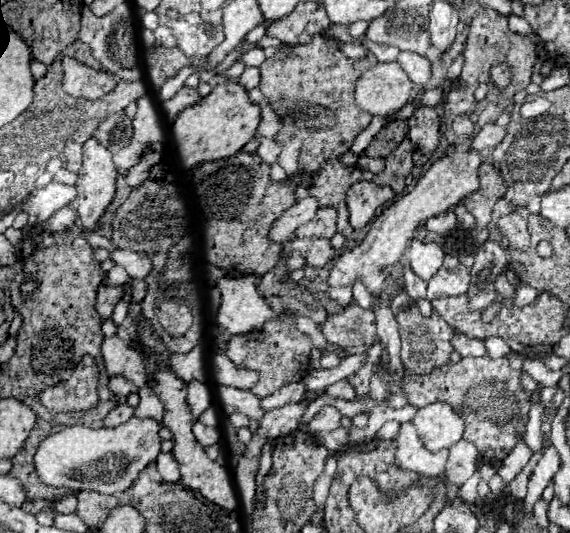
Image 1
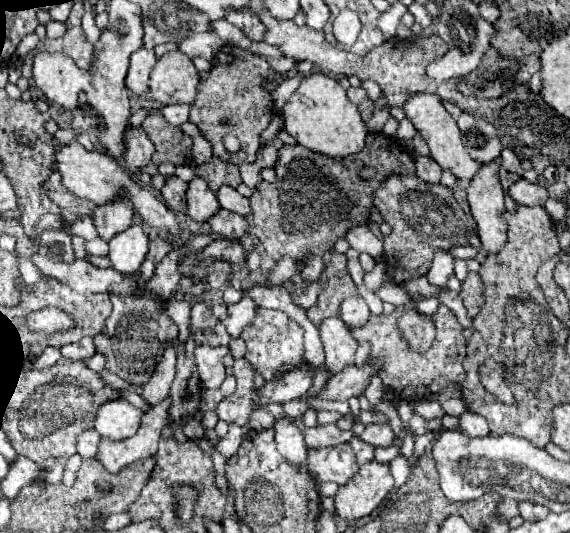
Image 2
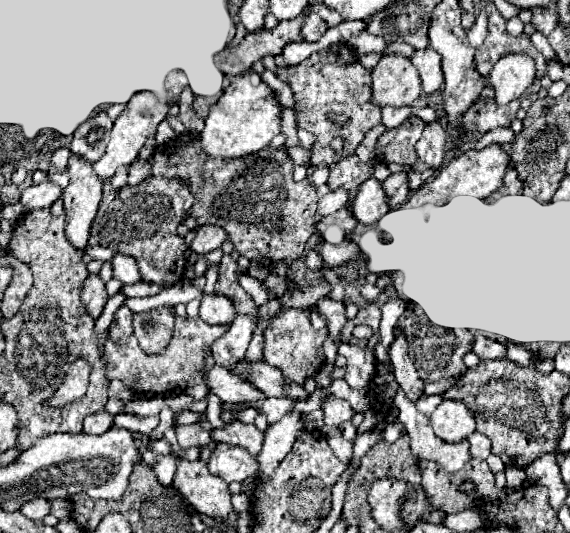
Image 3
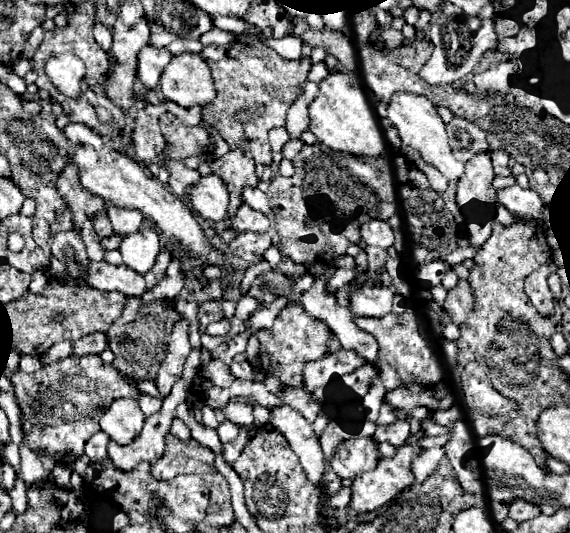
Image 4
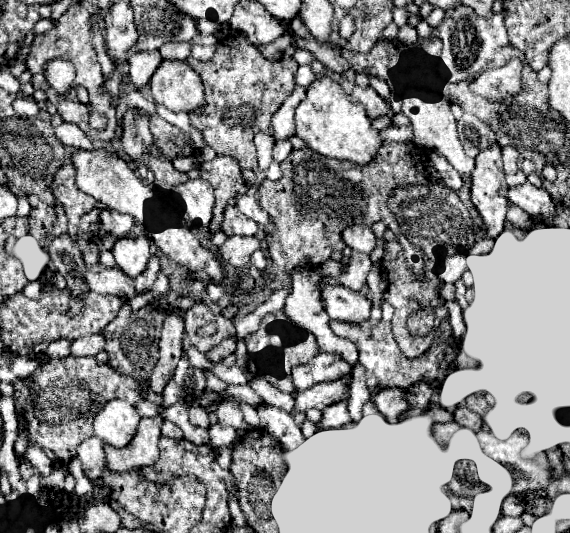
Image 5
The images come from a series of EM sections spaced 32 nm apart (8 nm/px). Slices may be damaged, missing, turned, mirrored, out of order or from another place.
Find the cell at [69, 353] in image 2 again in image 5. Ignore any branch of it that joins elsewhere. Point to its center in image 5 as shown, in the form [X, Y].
[90, 346]

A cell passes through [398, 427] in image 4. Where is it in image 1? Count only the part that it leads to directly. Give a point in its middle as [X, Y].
[206, 436]

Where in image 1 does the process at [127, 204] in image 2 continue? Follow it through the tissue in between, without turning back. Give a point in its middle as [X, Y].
[445, 225]

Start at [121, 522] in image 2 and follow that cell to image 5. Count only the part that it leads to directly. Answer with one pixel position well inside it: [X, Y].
[99, 520]

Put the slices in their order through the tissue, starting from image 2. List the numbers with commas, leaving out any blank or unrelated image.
2, 3, 4, 5, 1

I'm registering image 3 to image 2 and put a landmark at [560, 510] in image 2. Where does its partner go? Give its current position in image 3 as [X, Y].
[9, 510]

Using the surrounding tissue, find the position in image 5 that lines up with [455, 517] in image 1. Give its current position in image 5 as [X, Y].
[98, 514]

